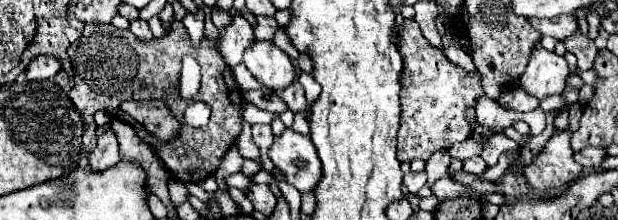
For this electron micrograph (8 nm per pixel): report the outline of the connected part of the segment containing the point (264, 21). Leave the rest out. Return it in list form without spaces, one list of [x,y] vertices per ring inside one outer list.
[[[256,16],[256,26],[254,26],[256,40],[272,40],[276,30],[278,30],[278,22],[272,16]]]

